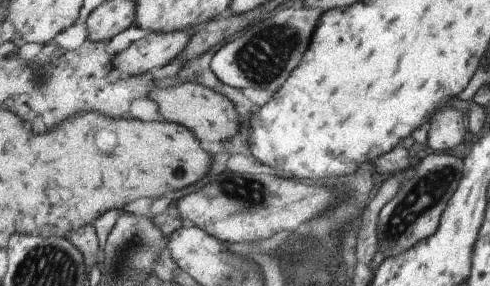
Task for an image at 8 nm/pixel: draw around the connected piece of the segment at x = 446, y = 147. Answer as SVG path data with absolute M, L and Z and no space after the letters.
M453 106L442 108L429 123L427 144L437 152L452 152L469 132L465 114Z

